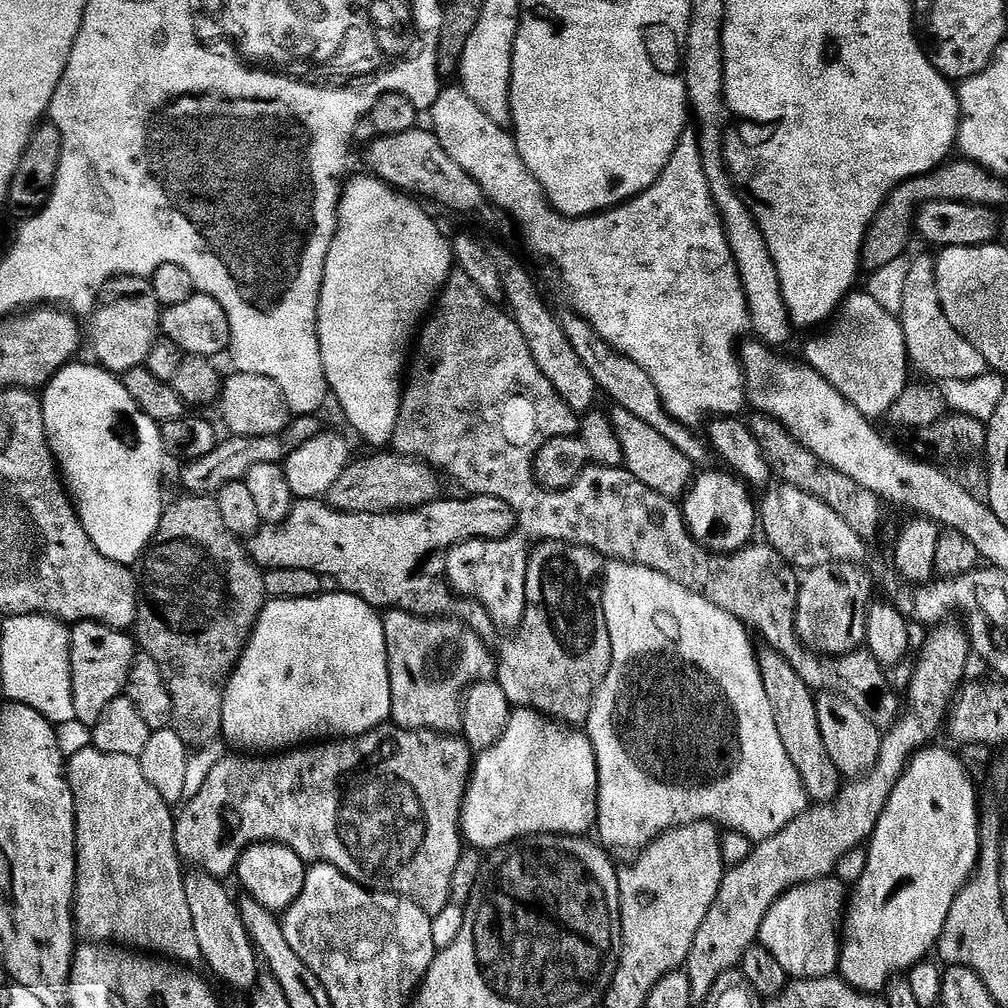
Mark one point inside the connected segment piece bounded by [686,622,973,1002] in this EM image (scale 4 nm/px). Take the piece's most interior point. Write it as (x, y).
(810, 848)

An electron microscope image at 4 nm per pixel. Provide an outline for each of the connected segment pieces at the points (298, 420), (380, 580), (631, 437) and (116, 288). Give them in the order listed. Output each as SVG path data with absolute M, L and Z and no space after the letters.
M319 415L296 416L289 423L288 427L278 436L234 436L229 435L228 440L221 439L206 458L189 460L183 465L184 473L180 480L184 483L184 492L194 496L207 496L222 490L230 482L238 482L254 470L254 466L262 464L283 465L285 458L298 446L310 442L312 438L320 435L322 425L320 425Z
M465 495L464 500L438 498L432 504L414 508L410 512L379 512L354 514L340 512L323 499L293 503L292 513L281 524L264 524L247 541L248 555L262 570L314 570L324 578L334 578L337 589L362 598L377 610L413 612L416 616L431 616L461 620L485 642L491 641L494 625L490 614L477 600L461 598L453 593L446 575L448 552L466 540L500 540L516 527L516 515L502 502L502 498Z
M613 407L610 412L610 419L614 430L618 434L618 442L622 442L622 454L624 455L623 467L628 469L642 486L650 486L658 494L666 498L676 500L687 493L693 479L694 466L682 450L676 449L671 442L666 442L658 430L646 426L642 418L634 418L625 408Z
M116 276L98 293L92 323L92 352L95 363L113 374L142 368L150 358L150 349L160 339L162 305L152 289L151 279L142 276Z

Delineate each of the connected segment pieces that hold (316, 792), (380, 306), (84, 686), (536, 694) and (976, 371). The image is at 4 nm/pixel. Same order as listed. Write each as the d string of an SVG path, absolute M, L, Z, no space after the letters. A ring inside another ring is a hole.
M385 722L364 736L340 738L335 742L316 742L311 746L300 746L283 754L232 755L236 756L225 754L217 762L210 776L206 778L202 790L192 800L187 801L176 816L174 842L180 859L185 865L217 878L228 878L235 873L240 855L251 844L281 844L294 850L294 854L298 854L298 858L302 858L305 865L329 864L334 866L342 870L346 878L358 882L364 888L370 888L374 892L389 892L414 902L427 916L436 916L452 903L450 881L454 879L458 858L466 851L466 841L461 831L461 812L464 809L464 796L468 793L468 781L472 778L474 767L474 750L468 745L467 740L456 734L397 728L395 724Z
M371 174L363 175L354 177L352 181L349 179L343 185L340 193L340 206L336 210L336 239L332 241L330 250L326 254L326 266L324 267L324 277L320 287L318 338L320 339L322 366L326 370L328 387L334 400L340 403L340 408L344 411L344 416L348 419L349 426L358 435L365 436L373 444L373 449L384 450L389 447L392 435L396 429L396 423L398 422L400 397L402 395L402 377L406 372L406 361L410 356L410 345L413 343L422 321L429 315L430 309L435 305L440 289L444 287L444 283L448 280L448 275L453 272L454 261L449 237L447 235L444 237L440 233L439 226L416 205L419 203L411 195L393 188L390 184L385 184L382 180L377 180Z
M80 620L70 628L70 666L74 690L75 723L85 724L88 730L95 728L98 718L127 689L130 666L134 662L138 645L127 631L111 628L102 622Z
M549 540L541 542L531 549L528 557L528 573L526 574L526 586L524 592L526 596L526 610L524 611L524 623L520 625L515 633L516 640L504 640L498 648L498 663L496 665L495 679L502 686L506 694L509 705L516 708L532 708L536 712L541 712L544 716L551 716L554 720L559 720L569 726L580 726L585 723L592 709L592 703L596 701L596 691L602 686L606 674L612 665L612 647L610 646L610 630L606 626L606 614L604 613L604 569L606 561L603 556L599 556L594 550L574 546L573 544L563 544Z
M920 256L910 263L910 274L906 278L906 294L902 294L902 310L898 314L902 330L906 334L909 361L920 372L936 382L945 380L969 380L989 371L986 358L954 326L942 310L936 285L936 265L933 257Z

